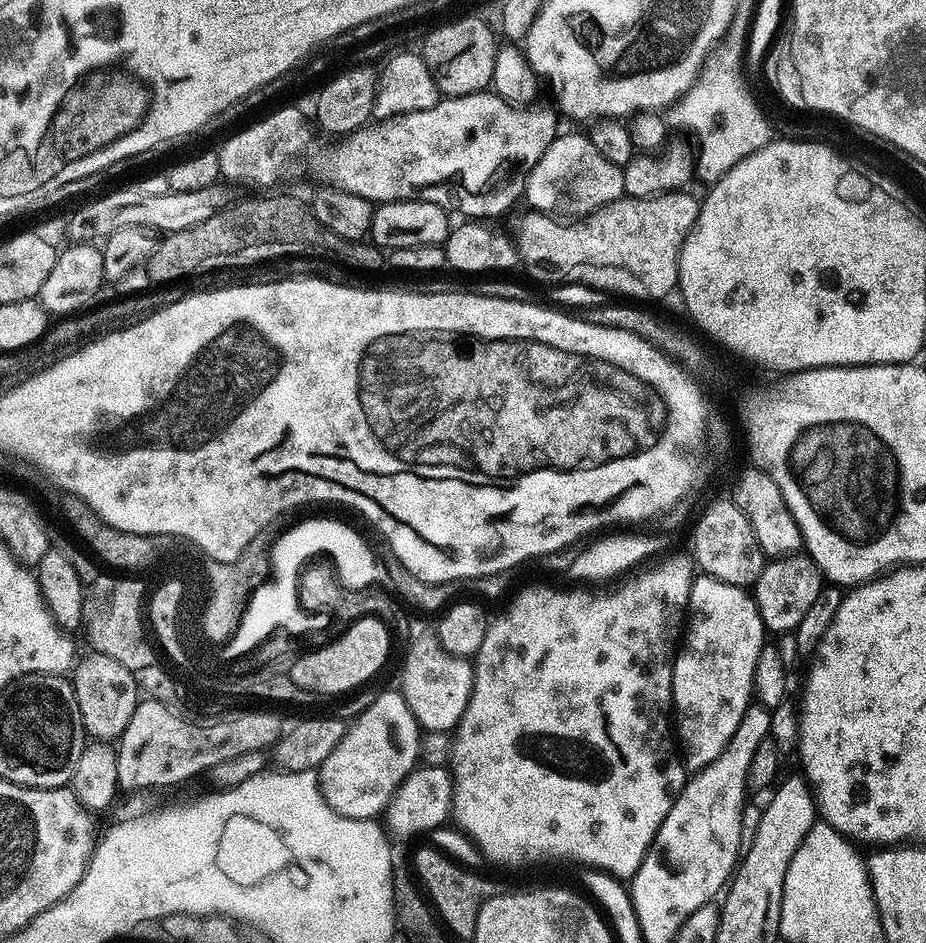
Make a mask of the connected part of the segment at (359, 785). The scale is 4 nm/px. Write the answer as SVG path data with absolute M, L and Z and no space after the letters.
M399 691L384 692L353 724L349 723L344 730L342 742L334 746L330 758L322 762L318 769L320 778L320 793L335 812L349 816L355 820L370 820L387 809L393 794L400 784L417 767L420 760L420 742L422 729L417 724L414 714L406 706L403 695Z

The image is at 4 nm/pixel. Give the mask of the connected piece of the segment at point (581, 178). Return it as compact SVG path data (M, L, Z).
M557 135L550 142L550 146L538 158L538 162L530 170L528 184L524 188L524 196L528 200L528 208L543 212L544 215L553 218L583 218L613 204L615 200L624 196L624 174L621 165L614 162L606 162L602 154L598 154L598 146L587 136L564 136Z

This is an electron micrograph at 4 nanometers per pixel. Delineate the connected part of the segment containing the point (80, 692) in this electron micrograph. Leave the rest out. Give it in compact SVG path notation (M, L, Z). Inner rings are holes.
M94 650L75 665L72 681L85 735L98 742L117 741L140 701L134 673L114 658Z

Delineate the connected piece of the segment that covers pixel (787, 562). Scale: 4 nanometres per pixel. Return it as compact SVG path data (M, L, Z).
M793 554L773 559L765 563L762 574L754 585L754 599L756 608L765 629L769 633L783 634L799 629L799 624L808 616L808 611L816 604L820 596L822 573L811 556L807 554Z

